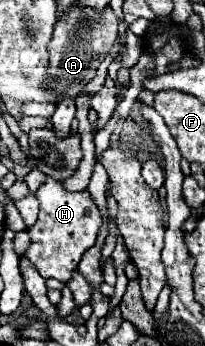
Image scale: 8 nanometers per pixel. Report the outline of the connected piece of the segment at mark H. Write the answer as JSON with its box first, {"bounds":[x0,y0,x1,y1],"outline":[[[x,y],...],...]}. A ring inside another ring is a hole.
{"bounds":[24,177,102,283],"outline":[[[48,177],[48,181],[36,191],[36,199],[40,201],[40,215],[38,221],[28,229],[30,245],[24,251],[24,257],[36,267],[36,271],[44,279],[54,277],[66,283],[78,269],[84,251],[96,243],[96,235],[102,225],[100,211],[94,205],[88,191],[80,193],[64,191],[62,183],[54,181],[52,177]]]}

